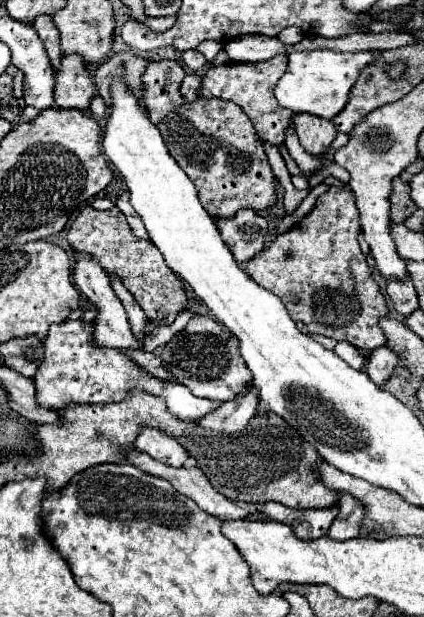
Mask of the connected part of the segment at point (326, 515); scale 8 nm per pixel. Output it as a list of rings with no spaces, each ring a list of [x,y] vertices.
[[[266,502],[264,514],[270,520],[288,524],[298,538],[318,538],[324,536],[334,522],[338,508],[322,508],[322,510],[292,510],[278,502]]]

